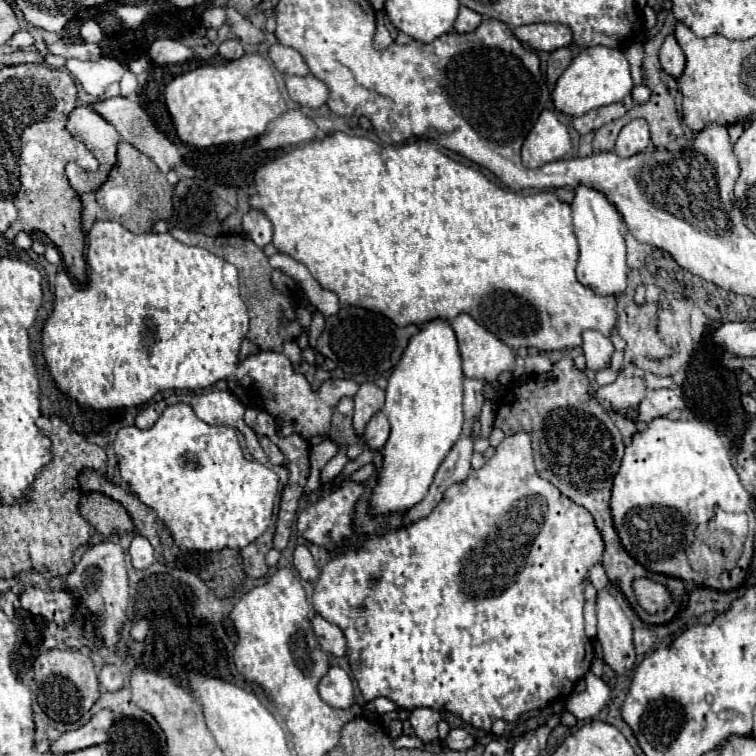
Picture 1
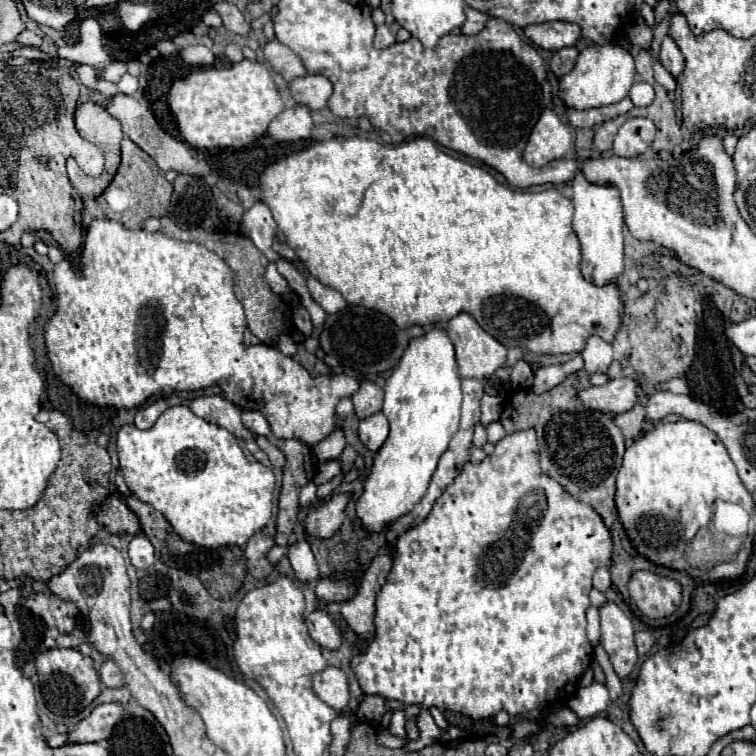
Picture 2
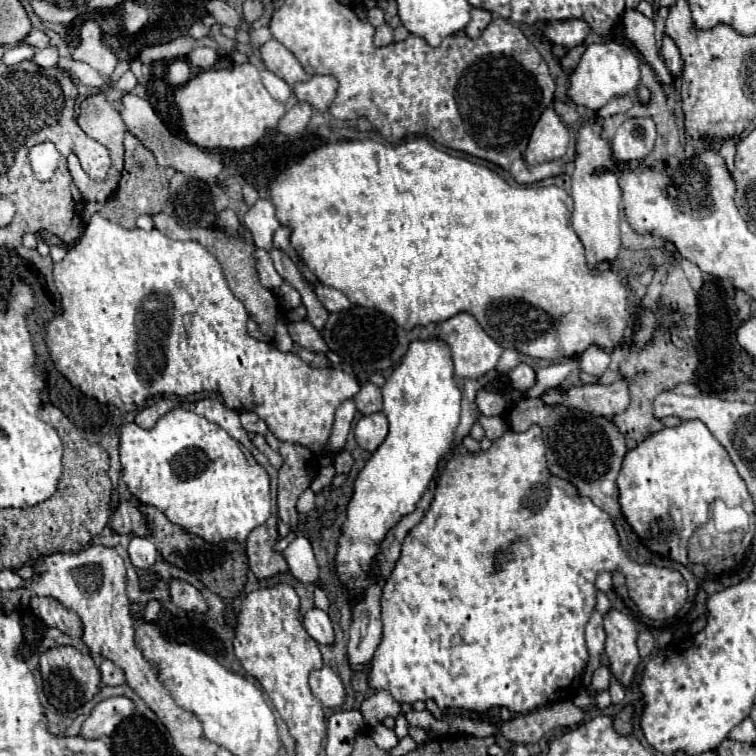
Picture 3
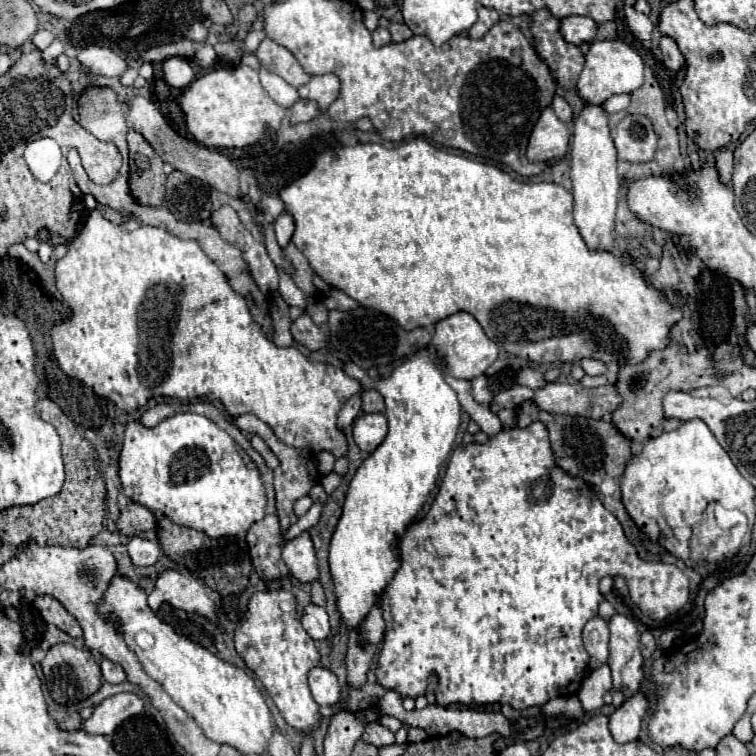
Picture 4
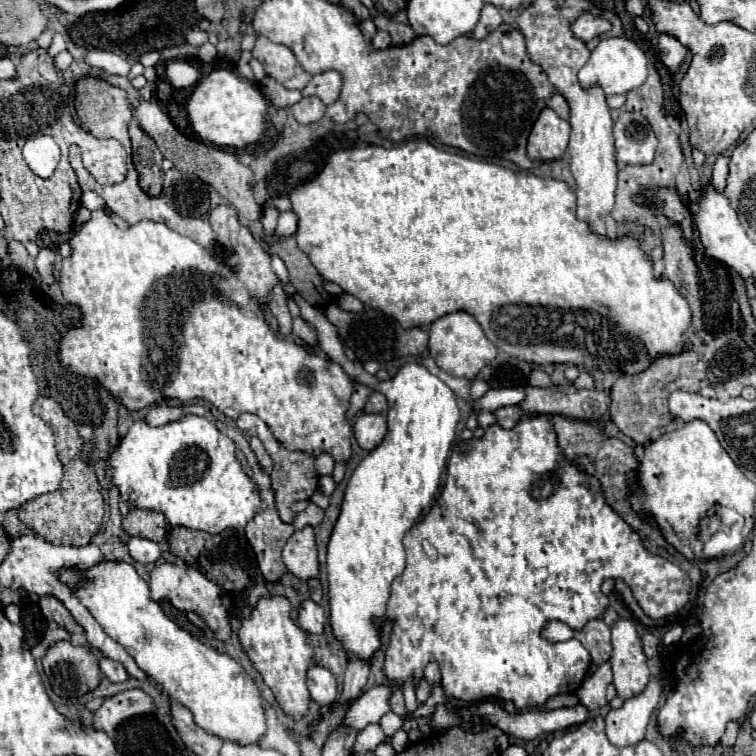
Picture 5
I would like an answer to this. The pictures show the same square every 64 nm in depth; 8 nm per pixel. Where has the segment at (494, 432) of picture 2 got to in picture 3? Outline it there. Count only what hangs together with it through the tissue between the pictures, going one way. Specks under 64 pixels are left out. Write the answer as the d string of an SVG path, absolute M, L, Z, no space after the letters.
M478 414L478 422L480 422L480 426L484 428L484 432L486 432L486 436L488 436L490 440L500 438L500 436L508 430L506 422L504 422L500 416L488 418L488 416L484 416L484 414Z

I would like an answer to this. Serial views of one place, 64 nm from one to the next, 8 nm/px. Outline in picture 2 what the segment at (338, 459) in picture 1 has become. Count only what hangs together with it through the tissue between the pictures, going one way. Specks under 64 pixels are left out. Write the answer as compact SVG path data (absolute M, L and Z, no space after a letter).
M330 460L328 464L322 464L322 466L318 468L318 474L314 476L314 484L320 486L320 484L332 480L336 474L340 474L340 464L338 464L336 460Z

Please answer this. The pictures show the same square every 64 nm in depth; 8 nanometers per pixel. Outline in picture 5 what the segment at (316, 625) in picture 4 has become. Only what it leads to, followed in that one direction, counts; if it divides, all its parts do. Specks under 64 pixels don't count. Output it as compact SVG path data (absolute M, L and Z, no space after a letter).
M304 600L298 608L298 624L306 630L306 632L312 632L312 634L320 634L324 630L324 622L326 622L326 616L324 616L324 610L314 602L314 600Z

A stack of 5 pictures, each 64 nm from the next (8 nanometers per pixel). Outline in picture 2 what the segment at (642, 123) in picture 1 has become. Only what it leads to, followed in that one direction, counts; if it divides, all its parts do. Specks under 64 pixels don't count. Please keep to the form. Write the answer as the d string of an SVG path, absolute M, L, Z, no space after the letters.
M628 118L614 138L612 152L620 158L634 158L644 154L654 140L656 126L648 118Z

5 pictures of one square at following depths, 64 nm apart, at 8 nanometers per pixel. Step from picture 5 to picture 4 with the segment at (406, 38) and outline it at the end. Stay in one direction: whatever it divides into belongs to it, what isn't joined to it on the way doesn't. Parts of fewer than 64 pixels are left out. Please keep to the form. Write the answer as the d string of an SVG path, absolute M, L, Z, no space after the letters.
M380 18L380 26L390 30L394 42L404 42L404 40L408 40L408 38L414 36L414 32L412 32L406 24L396 24L396 22L390 22L390 20L386 20L386 18Z

